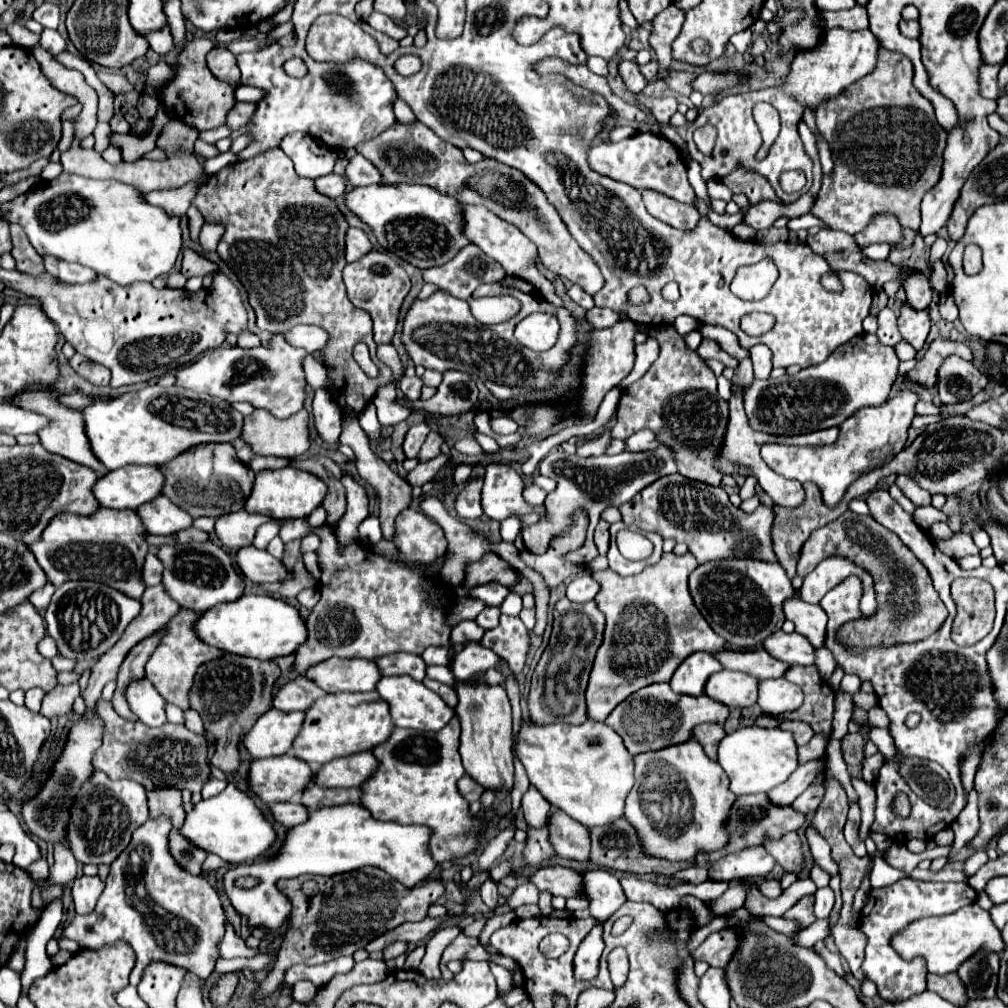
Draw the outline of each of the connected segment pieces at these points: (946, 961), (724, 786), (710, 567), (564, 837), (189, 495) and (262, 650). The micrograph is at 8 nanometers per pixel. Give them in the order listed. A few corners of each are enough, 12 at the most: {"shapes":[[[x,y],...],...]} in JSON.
{"shapes":[[[988,911],[912,921],[892,937],[906,961],[946,975],[968,955],[1004,949]],[[696,739],[634,757],[626,819],[650,855],[728,837],[728,775]],[[700,563],[690,595],[728,643],[760,647],[794,595],[780,563]],[[564,811],[548,819],[560,857],[588,861],[590,833]],[[230,443],[158,465],[162,495],[192,517],[240,511],[254,471]],[[268,595],[204,611],[202,643],[256,659],[306,639],[298,611]]]}

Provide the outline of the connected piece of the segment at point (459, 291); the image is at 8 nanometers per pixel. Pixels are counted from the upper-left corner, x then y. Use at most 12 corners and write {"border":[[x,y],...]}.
{"border":[[476,245],[424,271],[424,281],[458,299],[506,277]]}

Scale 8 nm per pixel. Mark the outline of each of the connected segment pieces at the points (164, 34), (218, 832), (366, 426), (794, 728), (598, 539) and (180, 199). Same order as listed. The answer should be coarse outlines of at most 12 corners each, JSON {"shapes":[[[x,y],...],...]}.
{"shapes":[[[166,23],[158,31],[150,31],[144,39],[158,55],[166,55],[172,45],[172,29]],[[232,783],[180,835],[226,863],[254,861],[274,829]],[[368,403],[360,415],[360,425],[370,443],[380,435],[380,423],[376,419],[374,403]],[[784,721],[780,729],[792,731],[798,747],[814,735],[802,721]],[[600,519],[594,531],[594,543],[600,555],[608,551],[608,523]],[[196,185],[180,191],[150,191],[146,203],[162,207],[170,217],[184,217]]]}

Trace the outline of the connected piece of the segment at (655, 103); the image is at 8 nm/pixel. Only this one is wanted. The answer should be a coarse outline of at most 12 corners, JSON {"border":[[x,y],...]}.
{"border":[[634,95],[658,125],[676,113],[674,97]]}

